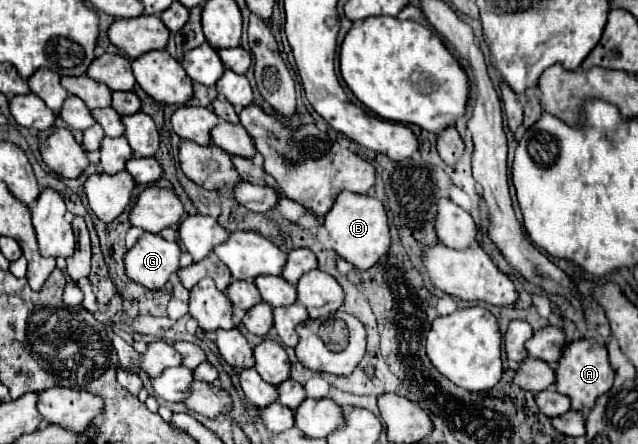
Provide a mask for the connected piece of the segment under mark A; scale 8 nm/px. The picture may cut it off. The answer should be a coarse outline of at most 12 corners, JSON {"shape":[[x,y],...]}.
{"shape":[[594,338],[568,344],[556,390],[572,410],[592,410],[614,370]]}

